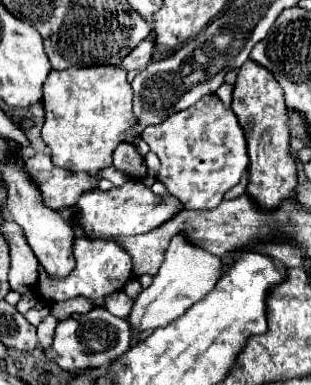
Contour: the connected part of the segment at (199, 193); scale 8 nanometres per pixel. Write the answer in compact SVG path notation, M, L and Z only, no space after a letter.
M206 95L196 105L188 107L186 111L174 113L164 123L148 125L142 131L142 139L148 143L150 151L156 153L162 161L162 169L158 173L158 181L162 181L168 191L178 197L184 205L184 209L212 209L218 207L224 199L224 193L232 189L242 173L248 167L248 149L246 149L246 137L242 133L242 127L234 115L232 109L224 107L218 95Z

